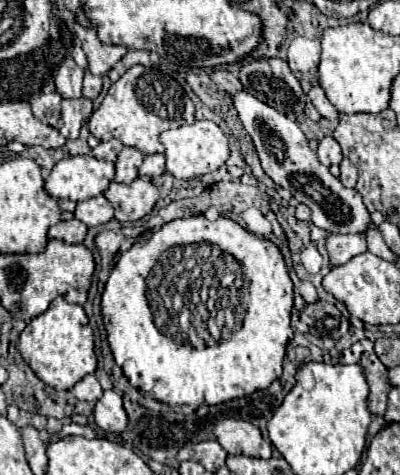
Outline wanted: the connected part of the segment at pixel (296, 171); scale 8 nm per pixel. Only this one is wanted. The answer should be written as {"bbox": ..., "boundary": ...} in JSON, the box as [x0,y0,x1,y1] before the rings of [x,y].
{"bbox":[231,90,373,234],"boundary":[[[245,90],[231,94],[231,100],[245,130],[253,138],[265,174],[275,184],[289,190],[295,200],[311,208],[311,220],[317,228],[331,234],[365,234],[365,230],[373,226],[371,214],[365,208],[361,194],[355,188],[345,188],[327,166],[319,164],[317,154],[309,148],[309,142],[297,122],[289,120],[285,114],[279,114],[275,108],[267,106]]]}

